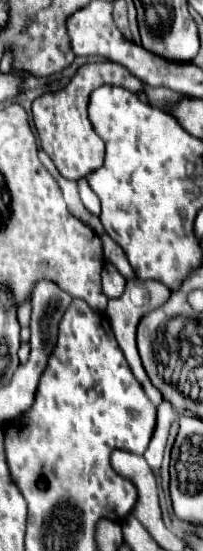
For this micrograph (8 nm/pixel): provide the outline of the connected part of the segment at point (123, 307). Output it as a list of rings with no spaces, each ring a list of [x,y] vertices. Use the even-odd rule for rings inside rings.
[[[129,279],[129,281],[127,281],[127,287],[125,287],[125,293],[123,293],[121,297],[117,297],[117,299],[111,299],[111,301],[109,301],[109,305],[107,305],[107,309],[105,309],[105,315],[107,315],[109,323],[111,323],[113,335],[115,335],[117,343],[119,343],[119,347],[121,347],[132,373],[143,386],[143,390],[155,407],[159,407],[162,401],[162,395],[153,386],[143,368],[136,344],[137,323],[141,321],[141,317],[143,317],[143,315],[147,315],[147,313],[151,313],[153,309],[161,307],[161,305],[169,299],[169,295],[171,295],[171,291],[169,291],[167,287],[163,287],[159,281]]]

